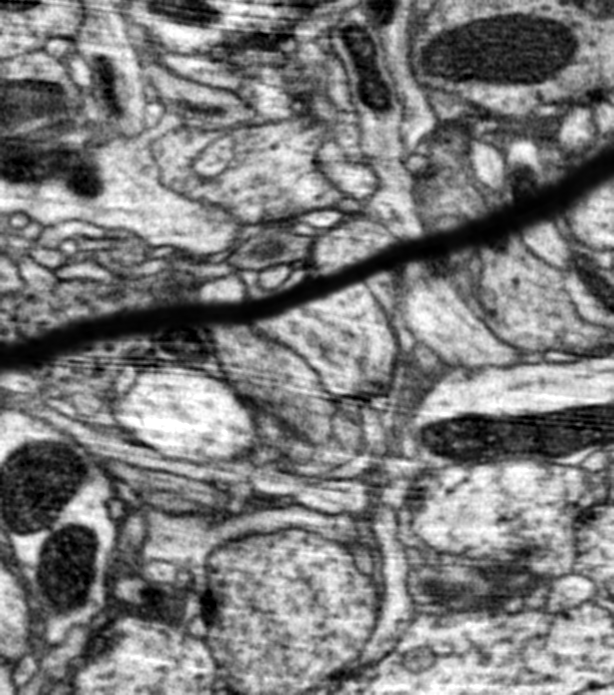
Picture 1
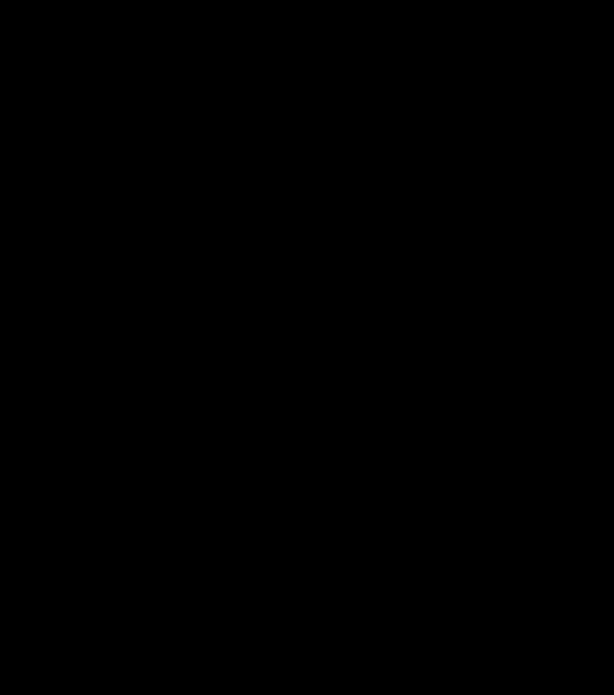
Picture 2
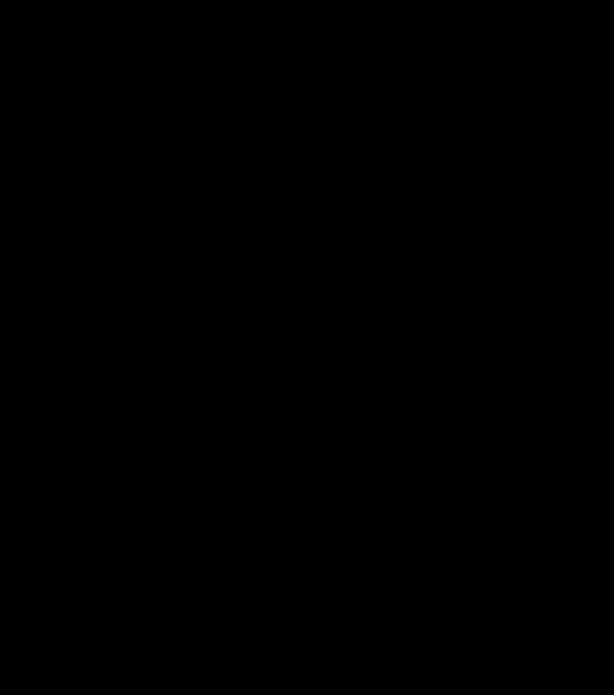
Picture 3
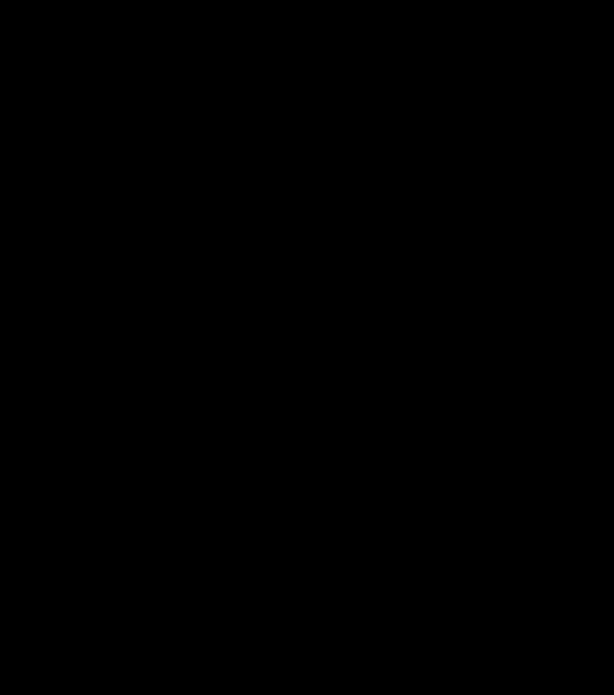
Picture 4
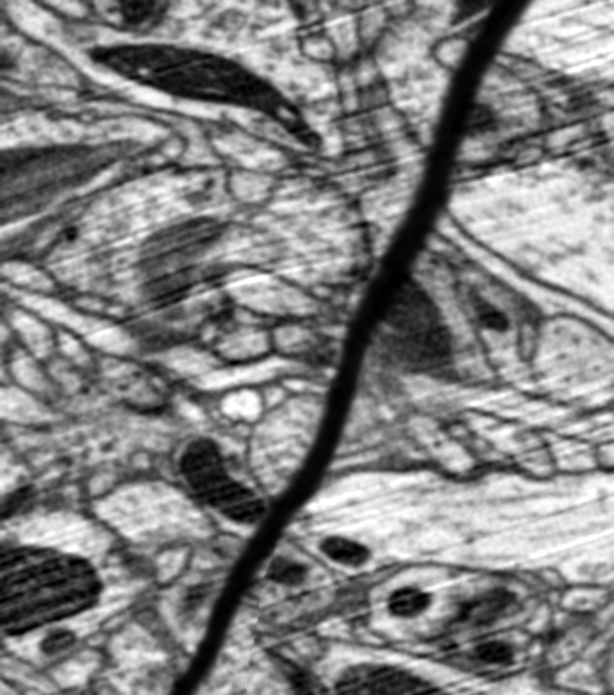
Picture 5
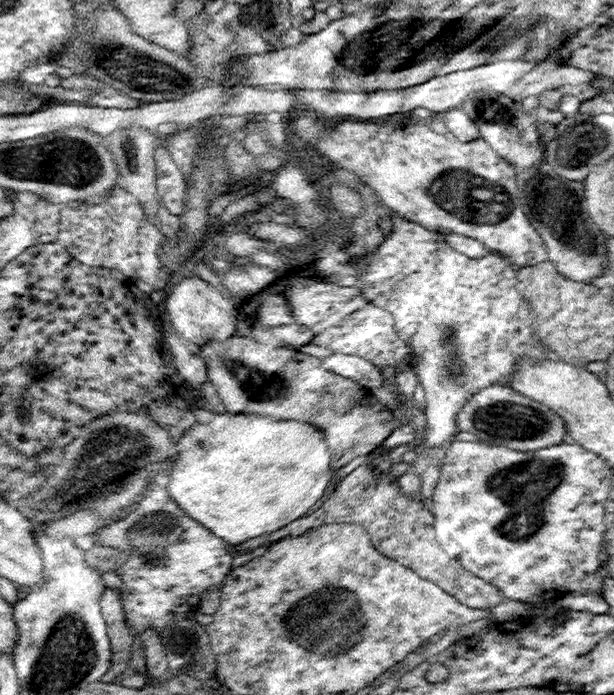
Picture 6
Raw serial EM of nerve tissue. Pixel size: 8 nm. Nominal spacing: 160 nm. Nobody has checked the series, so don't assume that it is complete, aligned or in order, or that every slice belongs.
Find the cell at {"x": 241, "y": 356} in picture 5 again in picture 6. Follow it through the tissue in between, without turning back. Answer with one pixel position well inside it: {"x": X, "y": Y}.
{"x": 197, "y": 310}

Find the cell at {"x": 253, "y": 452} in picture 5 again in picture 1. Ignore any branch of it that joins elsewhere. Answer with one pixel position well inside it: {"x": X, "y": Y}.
{"x": 321, "y": 308}

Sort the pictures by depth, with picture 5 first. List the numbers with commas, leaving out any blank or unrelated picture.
5, 1, 6

